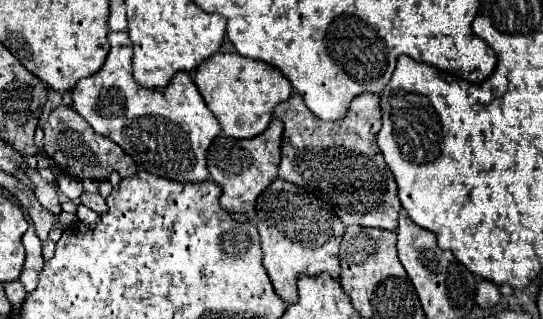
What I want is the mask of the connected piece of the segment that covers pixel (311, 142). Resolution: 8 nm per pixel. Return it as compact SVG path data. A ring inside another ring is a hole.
M299 94L281 102L275 118L283 122L281 140L281 164L279 178L307 188L337 212L345 226L373 226L383 230L395 230L395 218L401 210L397 198L397 184L387 168L375 138L381 130L381 112L377 94L359 94L353 98L347 116L335 122L323 122L313 116L303 104Z

